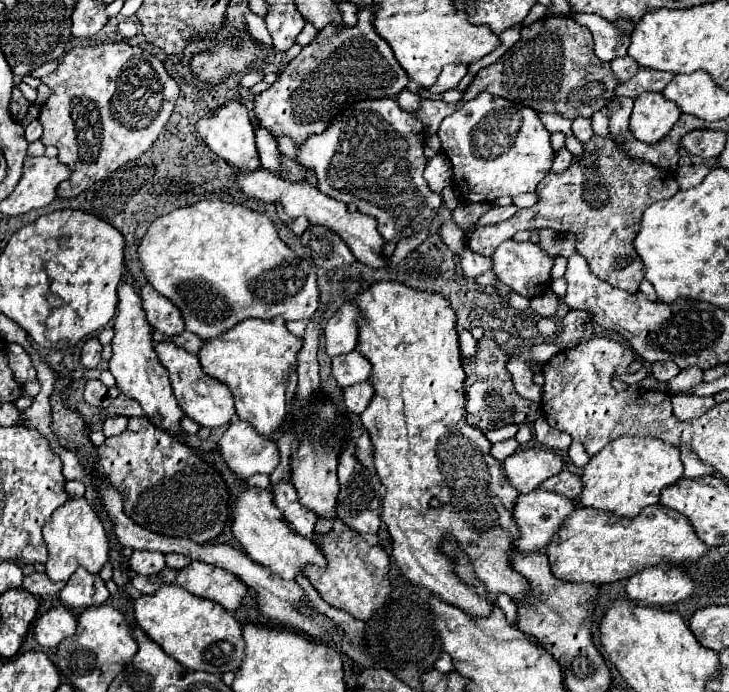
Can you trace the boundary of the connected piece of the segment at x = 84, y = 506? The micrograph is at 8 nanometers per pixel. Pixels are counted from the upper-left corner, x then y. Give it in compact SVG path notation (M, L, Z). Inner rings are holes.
M70 499L66 505L58 507L42 531L44 531L44 541L48 545L46 575L52 581L70 579L76 567L84 567L86 571L96 575L108 561L110 545L108 545L106 531L86 499Z

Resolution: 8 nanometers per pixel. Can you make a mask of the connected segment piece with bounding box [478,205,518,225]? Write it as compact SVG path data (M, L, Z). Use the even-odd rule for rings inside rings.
M510 205L510 207L492 207L482 219L480 219L480 223L478 225L488 225L488 223L502 223L502 221L506 221L506 219L510 219L514 213L518 211L518 207L516 205Z

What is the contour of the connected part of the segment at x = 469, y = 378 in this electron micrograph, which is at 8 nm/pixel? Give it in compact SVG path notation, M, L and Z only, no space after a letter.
M480 339L476 357L472 361L464 359L464 373L466 373L464 391L466 391L466 413L468 413L466 421L484 433L488 429L498 429L510 423L516 425L534 423L542 415L540 403L530 403L514 391L510 373L506 371L506 361L508 355L492 339Z

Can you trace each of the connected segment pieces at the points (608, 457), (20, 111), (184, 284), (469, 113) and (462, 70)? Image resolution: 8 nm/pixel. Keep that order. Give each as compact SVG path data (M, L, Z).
M618 437L612 443L608 443L600 453L596 453L582 473L582 495L580 503L584 507L594 509L606 509L616 513L618 517L636 517L640 511L648 505L654 505L660 501L660 491L672 483L676 483L682 477L684 465L680 461L680 449L674 445L668 445L664 441L658 441L654 437Z
M14 87L12 89L12 101L10 101L10 113L12 113L12 117L18 119L18 121L22 121L24 115L26 115L26 111L28 111L28 107L30 107L30 101L26 101L24 95L20 93L20 89Z
M204 199L196 205L162 215L148 227L140 241L138 255L148 283L182 311L186 331L192 331L202 339L216 339L244 319L272 319L280 315L286 321L298 321L310 319L318 309L320 291L314 267L294 255L294 251L278 237L274 223L266 215L248 211L242 205Z
M478 93L476 99L446 117L438 135L444 155L452 163L454 191L462 201L470 203L536 191L536 185L546 177L554 161L550 133L542 125L538 113L490 93Z
M458 63L458 65L446 65L438 77L438 81L434 83L434 87L430 87L430 93L444 93L448 89L454 89L458 85L458 81L468 73L468 67Z

